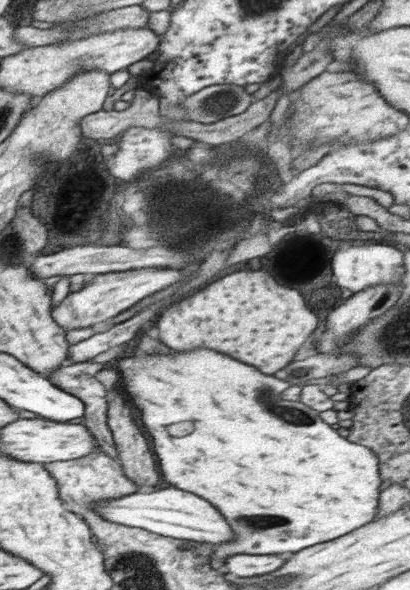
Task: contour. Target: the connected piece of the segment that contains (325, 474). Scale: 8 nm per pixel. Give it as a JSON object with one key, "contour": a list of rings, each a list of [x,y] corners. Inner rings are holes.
{"contour":[[[203,348],[169,356],[123,357],[112,365],[121,371],[126,396],[141,414],[141,423],[151,436],[149,440],[153,441],[165,480],[179,490],[209,500],[237,532],[235,541],[215,546],[210,560],[213,568],[223,569],[226,558],[235,553],[299,552],[307,546],[349,534],[371,522],[377,514],[382,483],[377,455],[368,447],[339,436],[337,430],[325,424],[315,410],[301,401],[285,400],[282,392],[290,386],[286,380],[265,376],[253,366]],[[189,424],[193,424],[191,430],[187,428]],[[171,426],[179,426],[175,428],[175,438],[169,432]]]}

